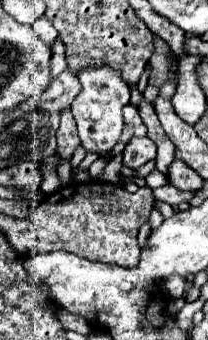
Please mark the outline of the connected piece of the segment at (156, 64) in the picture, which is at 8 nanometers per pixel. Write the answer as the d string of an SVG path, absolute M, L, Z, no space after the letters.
M157 38L155 40L155 52L153 52L151 60L149 60L149 64L151 64L151 78L149 78L149 82L157 84L157 86L161 86L167 80L169 72L175 72L177 74L177 60L173 58L171 68L169 68L167 52L169 52L169 46L161 38Z

